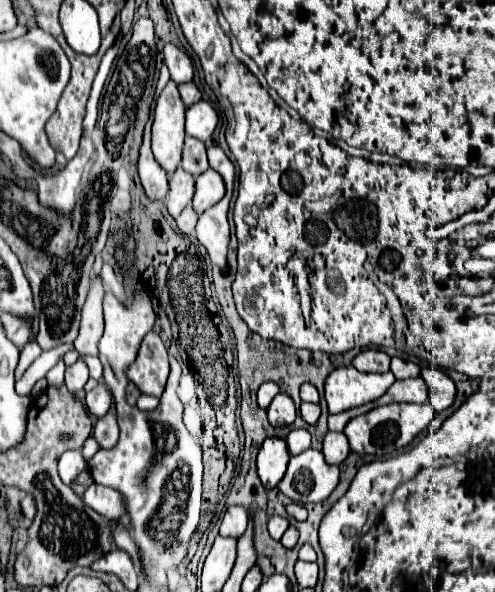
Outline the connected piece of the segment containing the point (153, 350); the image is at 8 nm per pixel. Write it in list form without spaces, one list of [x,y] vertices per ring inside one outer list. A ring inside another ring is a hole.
[[[149,332],[143,338],[137,360],[127,370],[127,376],[139,386],[143,394],[151,394],[157,398],[163,394],[169,376],[169,354],[159,334]]]

